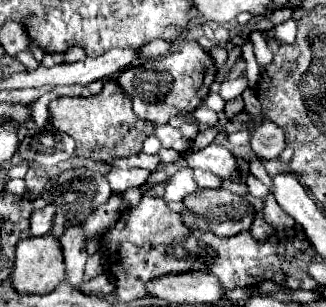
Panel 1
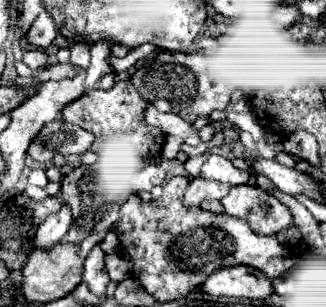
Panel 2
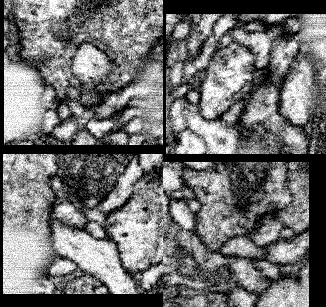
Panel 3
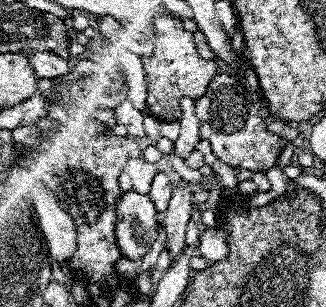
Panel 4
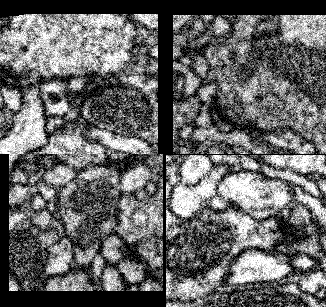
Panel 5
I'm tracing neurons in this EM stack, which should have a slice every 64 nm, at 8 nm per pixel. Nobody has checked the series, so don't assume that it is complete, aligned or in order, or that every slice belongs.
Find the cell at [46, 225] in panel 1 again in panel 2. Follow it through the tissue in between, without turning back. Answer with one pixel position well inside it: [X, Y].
[57, 226]

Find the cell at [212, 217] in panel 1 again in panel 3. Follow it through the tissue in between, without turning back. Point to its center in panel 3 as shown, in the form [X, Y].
[229, 78]

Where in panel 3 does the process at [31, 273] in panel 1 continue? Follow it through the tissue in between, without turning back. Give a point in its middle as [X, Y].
[284, 304]

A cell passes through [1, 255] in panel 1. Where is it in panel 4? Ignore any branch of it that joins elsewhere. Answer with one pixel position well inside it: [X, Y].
[12, 28]

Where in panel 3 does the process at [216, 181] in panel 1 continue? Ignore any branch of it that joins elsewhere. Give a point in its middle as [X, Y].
[188, 147]

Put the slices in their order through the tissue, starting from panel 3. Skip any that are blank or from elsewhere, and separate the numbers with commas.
3, 5, 2, 4, 1

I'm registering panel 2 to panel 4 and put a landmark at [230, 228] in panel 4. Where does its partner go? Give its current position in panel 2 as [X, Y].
[286, 120]

